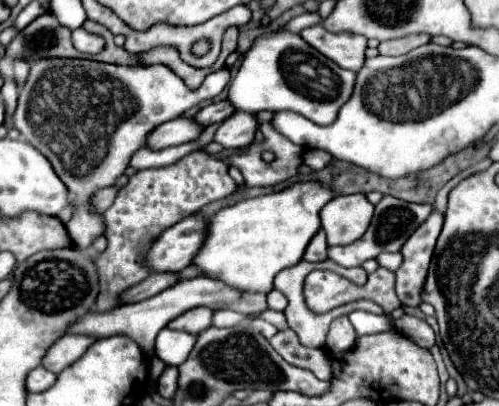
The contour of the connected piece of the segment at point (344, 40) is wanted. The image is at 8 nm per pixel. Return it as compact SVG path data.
M312 26L304 28L300 36L318 52L322 52L326 58L334 60L342 68L358 72L364 66L366 60L366 48L368 40L358 34L342 32L342 34L332 34L324 26Z

